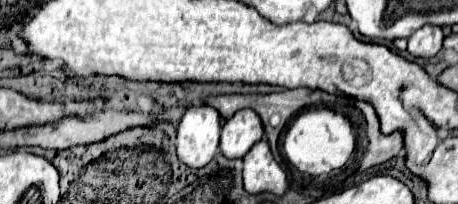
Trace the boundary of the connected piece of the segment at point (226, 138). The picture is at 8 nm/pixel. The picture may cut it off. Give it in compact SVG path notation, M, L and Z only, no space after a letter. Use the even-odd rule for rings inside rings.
M244 108L224 122L220 150L226 158L242 158L262 136L264 128L260 116L254 110Z

